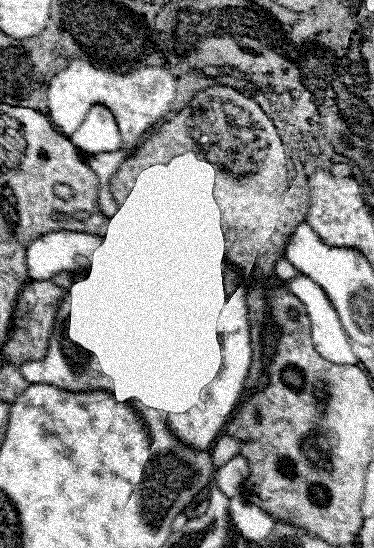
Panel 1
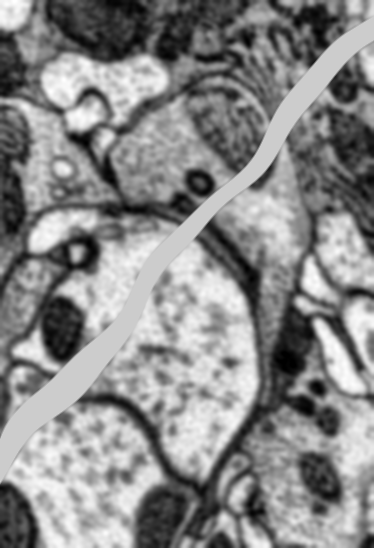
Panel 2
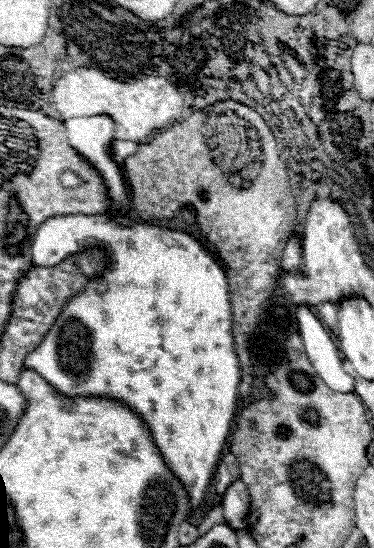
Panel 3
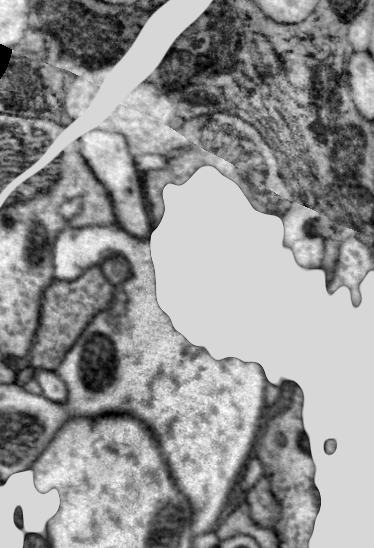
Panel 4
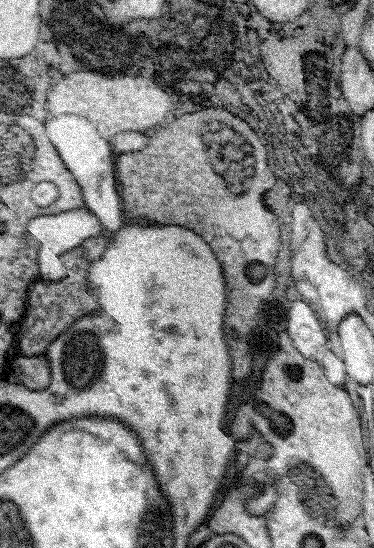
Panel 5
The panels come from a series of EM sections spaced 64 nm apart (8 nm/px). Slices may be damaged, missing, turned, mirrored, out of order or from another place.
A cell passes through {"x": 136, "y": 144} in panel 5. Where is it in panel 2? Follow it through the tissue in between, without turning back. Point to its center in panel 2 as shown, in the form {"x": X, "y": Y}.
{"x": 102, "y": 139}

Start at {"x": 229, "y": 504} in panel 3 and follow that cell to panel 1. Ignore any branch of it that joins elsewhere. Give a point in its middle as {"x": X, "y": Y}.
{"x": 98, "y": 507}

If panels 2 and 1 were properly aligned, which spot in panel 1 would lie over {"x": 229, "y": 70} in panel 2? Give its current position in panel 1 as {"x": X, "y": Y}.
{"x": 229, "y": 93}

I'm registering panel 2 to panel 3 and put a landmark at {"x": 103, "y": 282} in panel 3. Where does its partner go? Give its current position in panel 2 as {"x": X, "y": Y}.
{"x": 93, "y": 269}

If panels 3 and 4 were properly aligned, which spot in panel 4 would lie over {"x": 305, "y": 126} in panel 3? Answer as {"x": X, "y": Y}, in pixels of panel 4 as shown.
{"x": 306, "y": 136}

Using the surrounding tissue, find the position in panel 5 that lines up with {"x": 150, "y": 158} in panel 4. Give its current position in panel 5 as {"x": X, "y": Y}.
{"x": 119, "y": 138}

